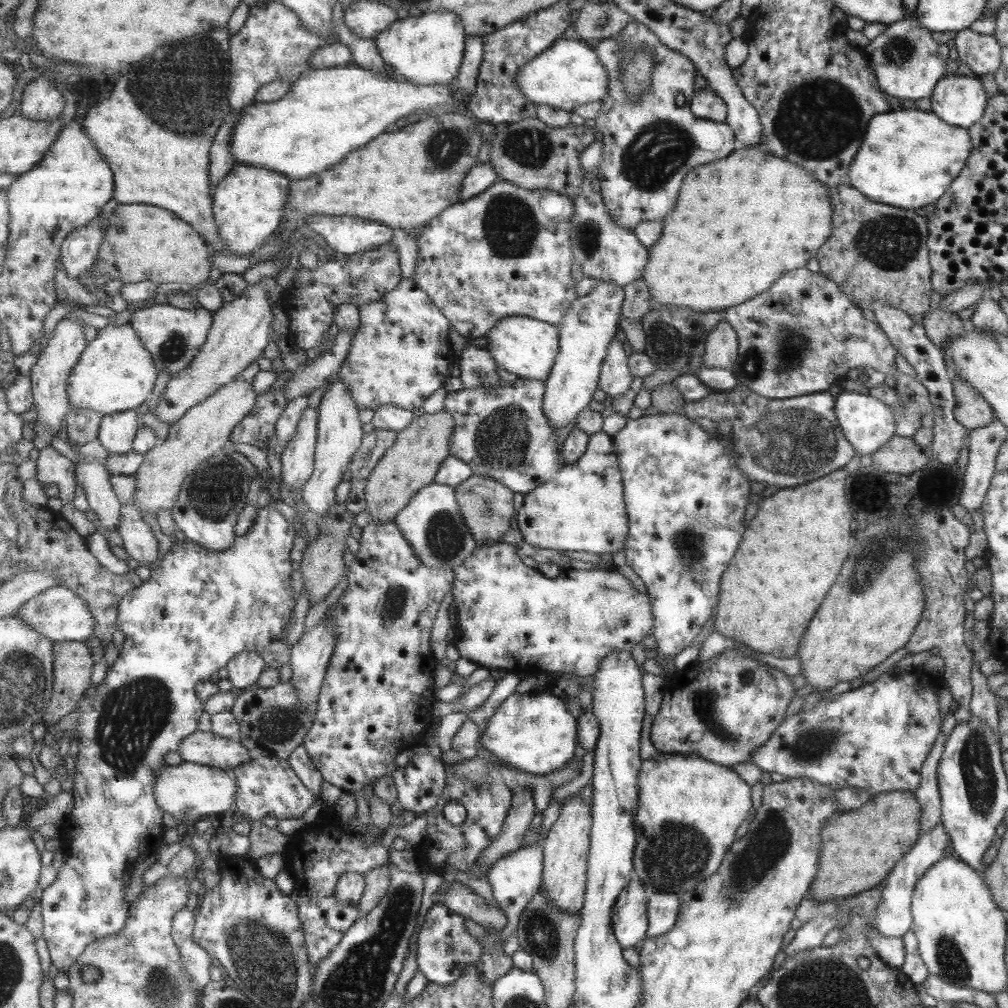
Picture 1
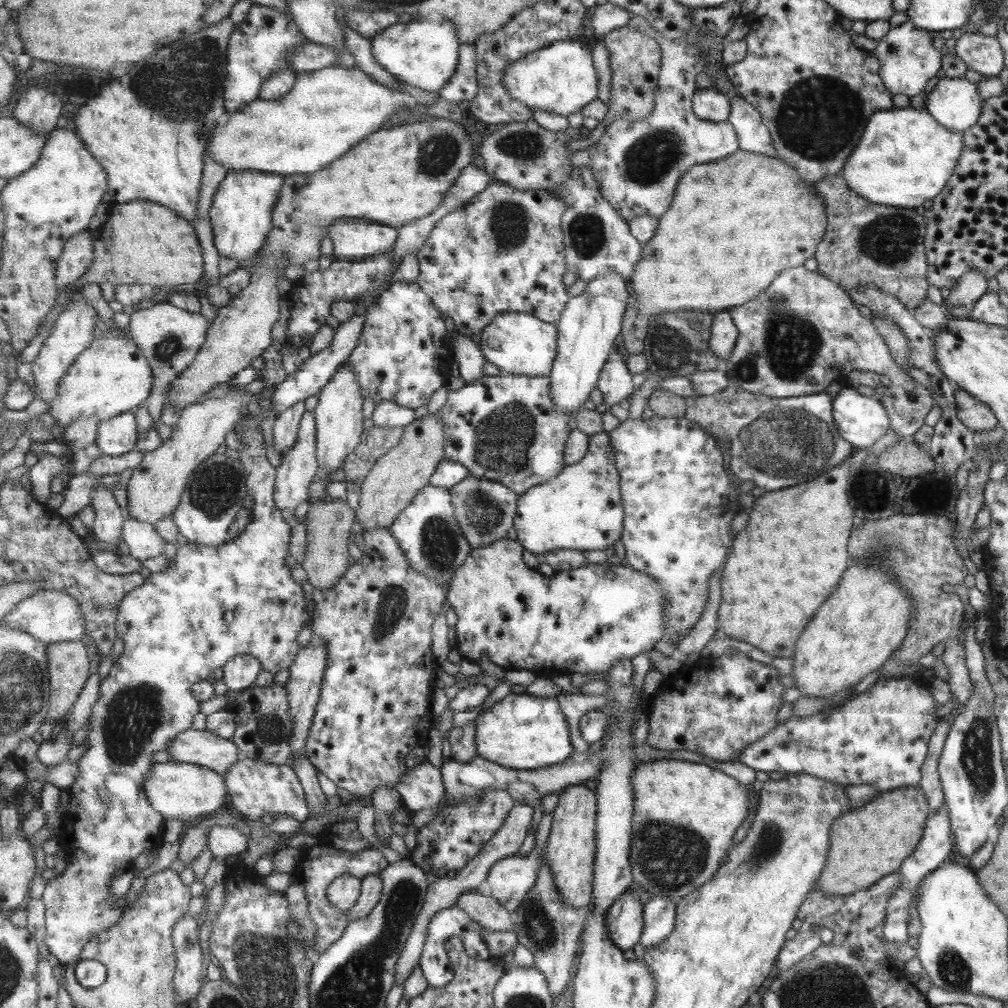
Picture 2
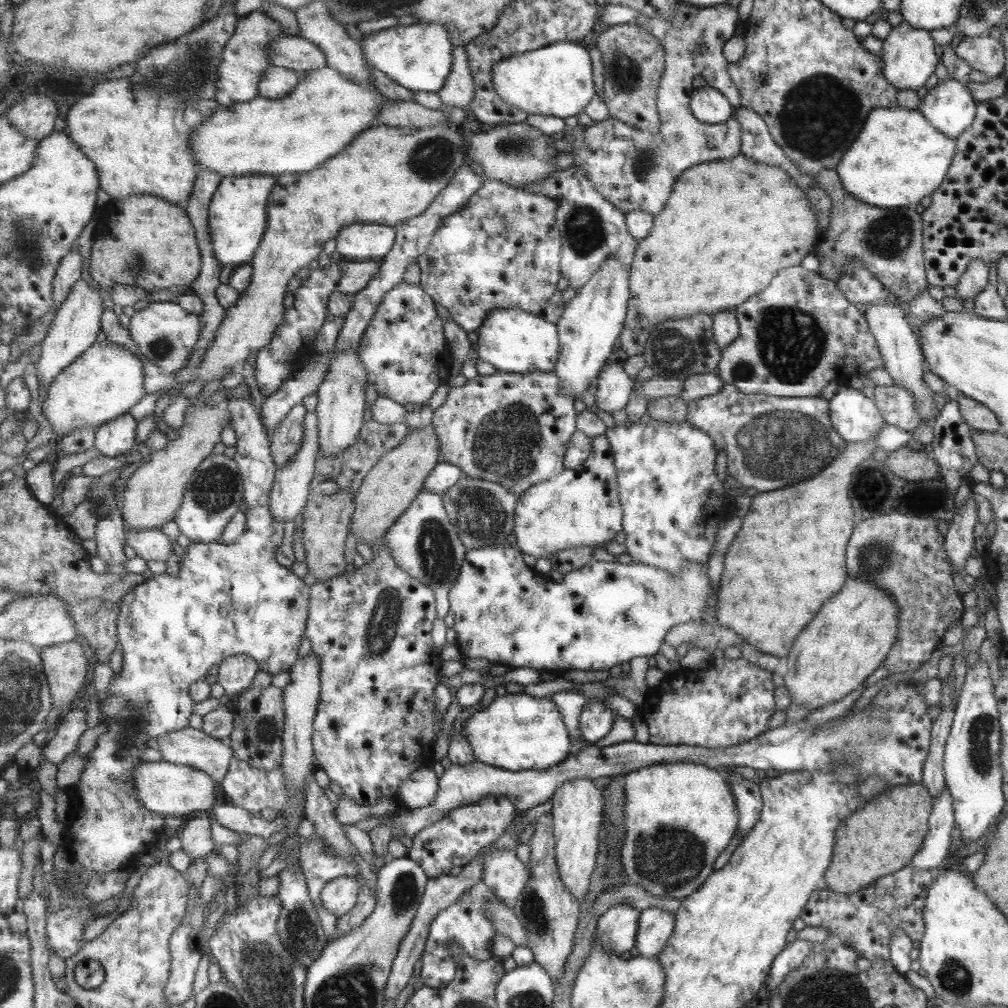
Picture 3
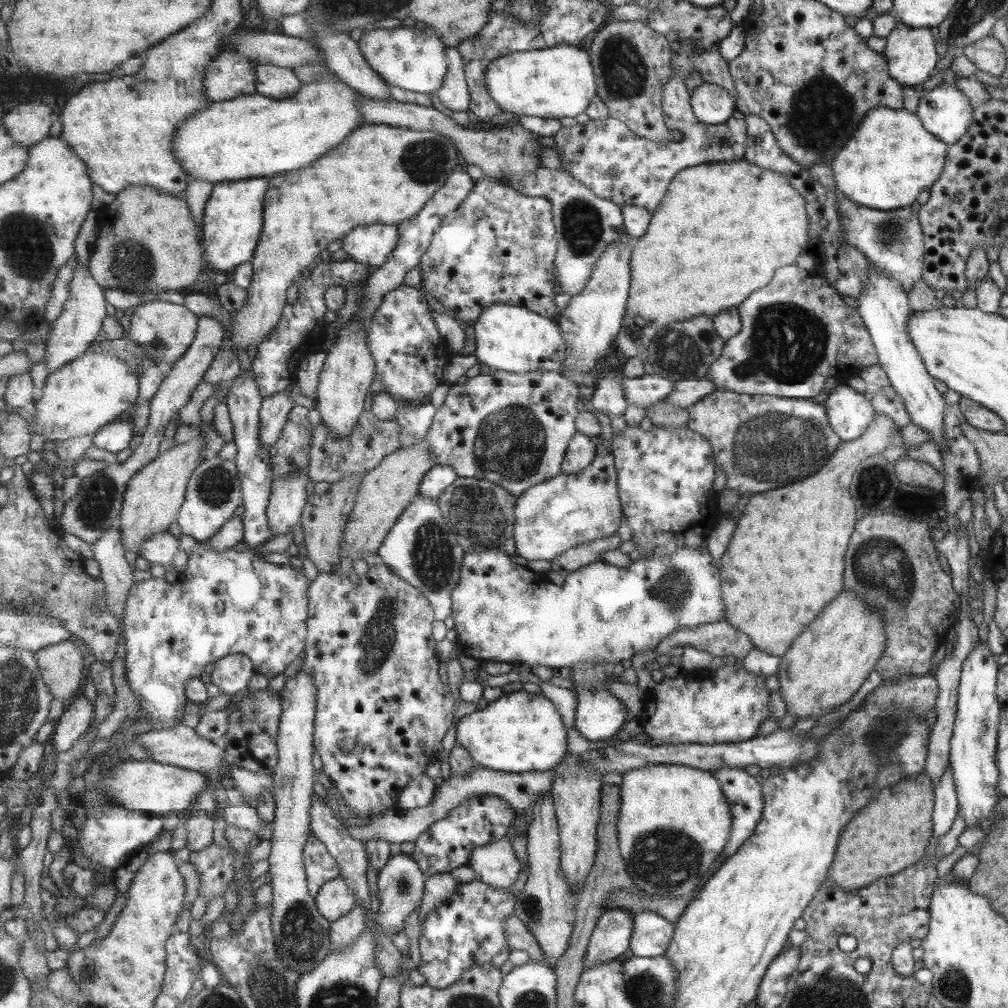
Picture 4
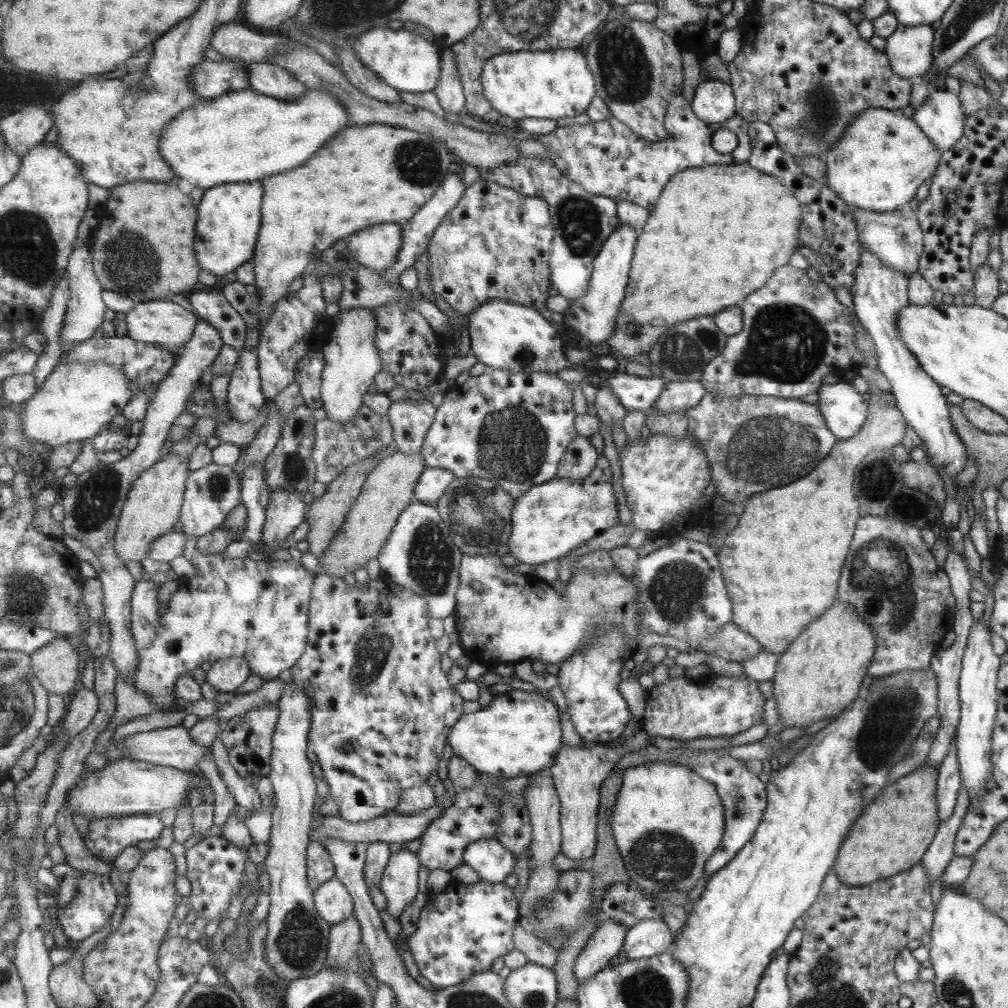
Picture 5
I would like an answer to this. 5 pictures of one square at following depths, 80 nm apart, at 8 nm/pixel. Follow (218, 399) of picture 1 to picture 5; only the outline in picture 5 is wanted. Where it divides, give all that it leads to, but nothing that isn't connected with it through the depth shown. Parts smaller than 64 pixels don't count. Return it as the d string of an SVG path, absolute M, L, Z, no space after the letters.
M169 452L133 483L113 540L117 556L122 562L139 563L150 558L152 546L157 539L173 531L182 515L186 482L190 474L189 459Z

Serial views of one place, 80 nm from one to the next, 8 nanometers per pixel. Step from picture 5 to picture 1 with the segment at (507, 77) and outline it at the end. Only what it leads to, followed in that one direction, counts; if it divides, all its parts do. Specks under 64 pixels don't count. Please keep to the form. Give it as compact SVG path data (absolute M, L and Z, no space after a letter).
M561 38L554 41L554 45L549 50L538 54L527 65L520 68L514 83L520 87L520 91L529 101L537 105L563 108L569 113L579 106L602 102L602 98L607 97L609 92L608 71L600 61L595 44L581 39Z

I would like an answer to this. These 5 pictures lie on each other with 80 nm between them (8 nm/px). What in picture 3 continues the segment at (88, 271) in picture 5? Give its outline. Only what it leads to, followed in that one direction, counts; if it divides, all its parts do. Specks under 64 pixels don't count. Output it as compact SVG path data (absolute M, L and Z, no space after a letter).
M82 279L77 281L73 285L72 293L56 311L47 336L40 343L42 347L41 357L34 371L39 380L43 380L43 384L47 388L51 388L56 376L63 373L68 366L71 366L77 358L96 343L95 340L97 340L99 332L101 332L103 312L105 312L103 294L94 289L94 286L91 286L89 282Z

